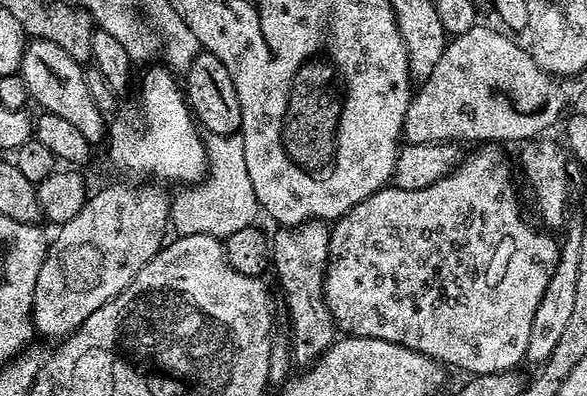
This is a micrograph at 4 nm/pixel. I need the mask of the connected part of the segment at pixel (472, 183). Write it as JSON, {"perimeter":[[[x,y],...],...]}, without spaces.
{"perimeter":[[[476,148],[472,155],[465,157],[442,180],[417,190],[399,190],[395,184],[371,194],[366,200],[359,202],[350,212],[335,219],[329,236],[328,269],[324,280],[324,294],[329,312],[335,325],[345,335],[354,338],[373,338],[374,340],[390,340],[402,344],[406,348],[414,348],[414,352],[422,352],[445,367],[457,366],[465,370],[465,375],[497,374],[503,370],[516,370],[519,362],[525,361],[526,344],[530,340],[530,320],[534,316],[534,308],[538,308],[538,300],[542,300],[542,292],[546,292],[546,284],[556,267],[558,246],[547,238],[549,235],[536,234],[536,230],[519,214],[520,202],[516,199],[516,186],[512,183],[512,170],[504,160],[503,149]]]}

